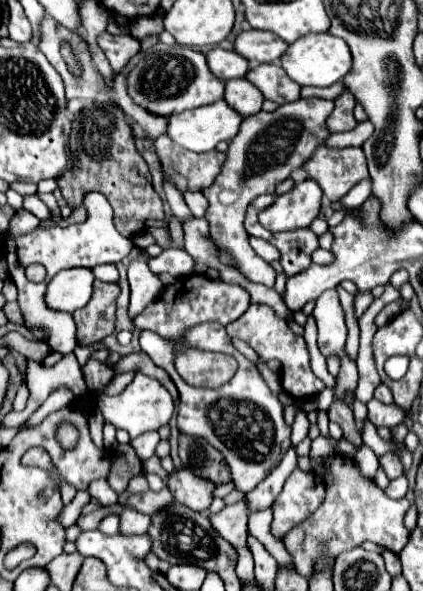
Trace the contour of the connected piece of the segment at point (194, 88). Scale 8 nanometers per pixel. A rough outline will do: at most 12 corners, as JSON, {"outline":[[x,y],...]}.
{"outline":[[147,52],[131,98],[171,116],[217,102],[225,82],[201,52]]}

